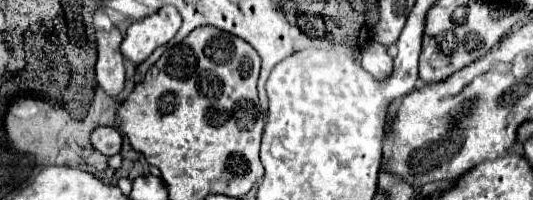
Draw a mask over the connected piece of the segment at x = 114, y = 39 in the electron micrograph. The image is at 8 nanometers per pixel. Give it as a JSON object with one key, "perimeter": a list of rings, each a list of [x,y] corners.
{"perimeter":[[[114,27],[112,31],[96,31],[98,43],[98,63],[96,81],[110,95],[118,95],[124,89],[124,57],[120,53],[122,35]]]}

